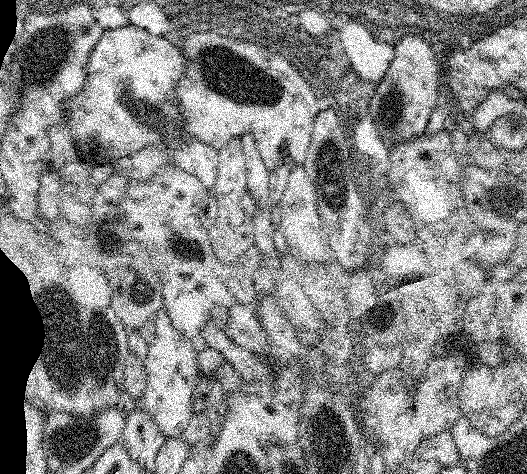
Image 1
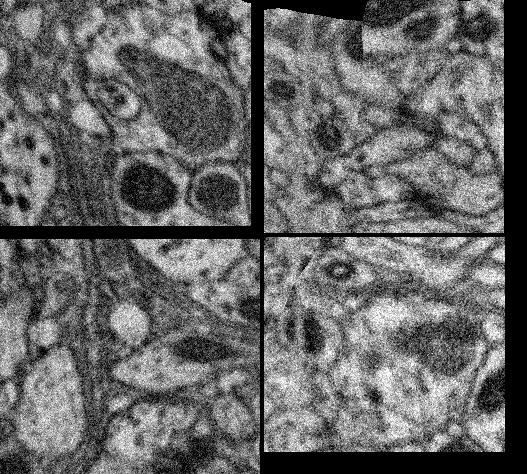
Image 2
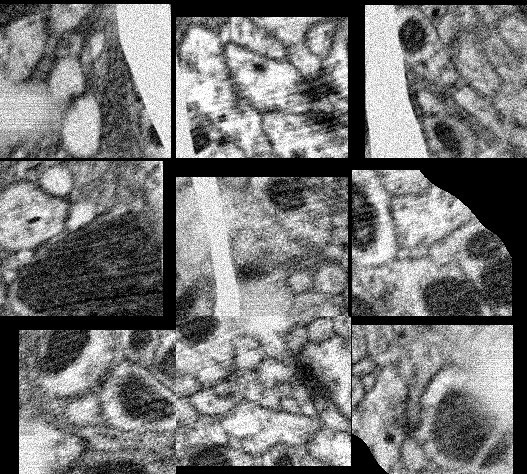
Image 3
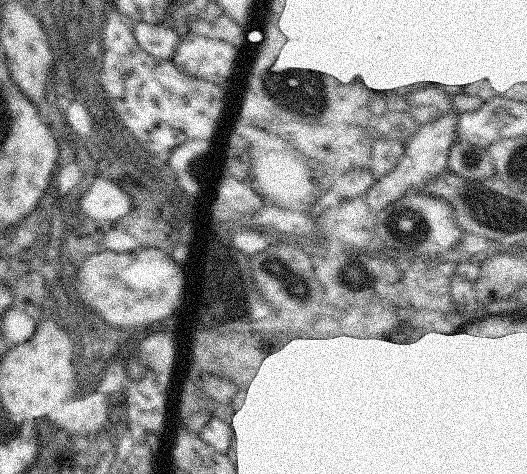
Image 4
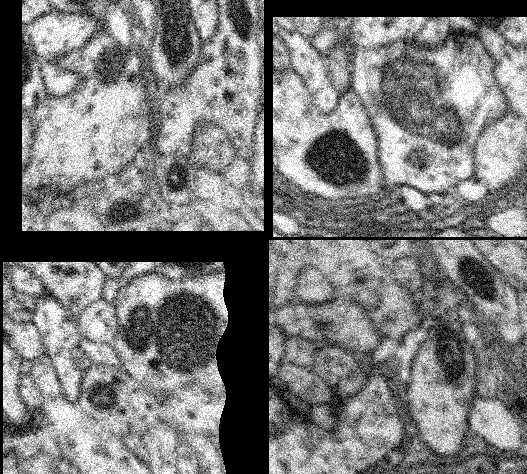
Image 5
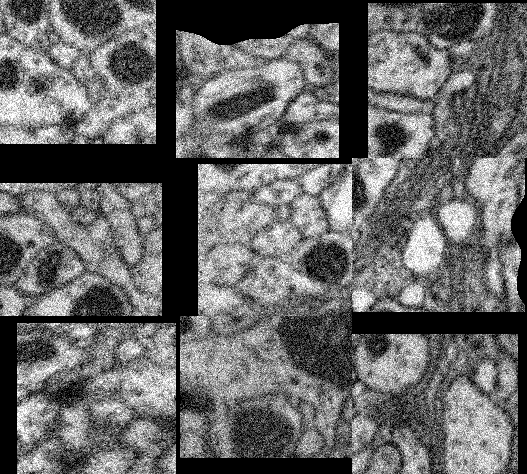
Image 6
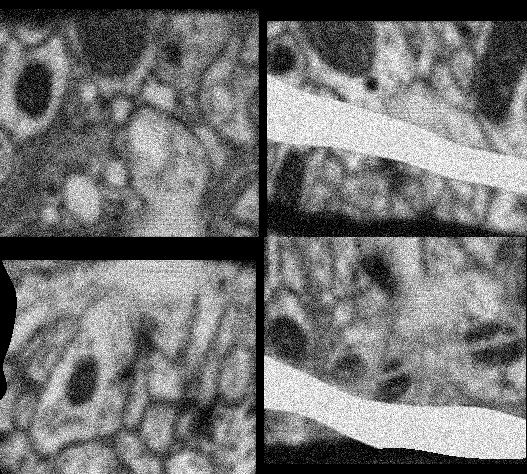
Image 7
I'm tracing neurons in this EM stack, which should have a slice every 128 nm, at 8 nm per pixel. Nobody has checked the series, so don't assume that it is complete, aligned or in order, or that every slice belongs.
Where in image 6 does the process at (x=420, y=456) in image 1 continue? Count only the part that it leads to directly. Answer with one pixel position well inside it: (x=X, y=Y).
(x=26, y=418)

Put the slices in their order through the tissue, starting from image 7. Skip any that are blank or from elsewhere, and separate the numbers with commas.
7, 4, 3, 6, 1, 5, 2

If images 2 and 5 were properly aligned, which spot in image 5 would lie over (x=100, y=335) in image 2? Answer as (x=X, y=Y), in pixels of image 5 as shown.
(x=480, y=448)

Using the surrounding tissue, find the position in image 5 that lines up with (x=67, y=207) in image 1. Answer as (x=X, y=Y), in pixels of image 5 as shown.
(x=201, y=465)

